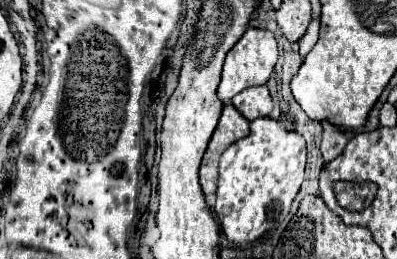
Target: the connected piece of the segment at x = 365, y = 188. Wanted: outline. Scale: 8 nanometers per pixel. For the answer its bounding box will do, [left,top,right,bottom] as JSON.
[332,181,378,211]

